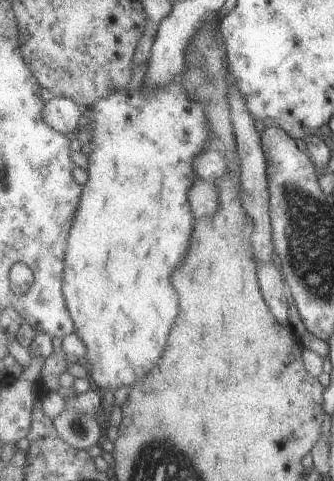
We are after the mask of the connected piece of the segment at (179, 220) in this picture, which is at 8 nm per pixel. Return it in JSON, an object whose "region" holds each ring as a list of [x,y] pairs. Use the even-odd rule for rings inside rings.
{"region":[[[178,78],[170,84],[168,89],[164,91],[156,91],[156,95],[152,93],[152,97],[144,97],[142,91],[134,91],[128,93],[128,91],[122,90],[101,99],[100,102],[96,102],[90,107],[89,120],[91,120],[90,126],[92,127],[92,138],[90,142],[95,143],[95,149],[91,154],[88,154],[90,163],[88,169],[88,183],[83,184],[84,193],[82,193],[82,203],[78,207],[78,213],[76,213],[78,219],[74,221],[73,229],[71,231],[70,251],[66,255],[65,264],[65,277],[63,286],[64,295],[70,310],[71,315],[76,326],[76,335],[82,341],[85,346],[86,355],[90,364],[90,377],[98,385],[99,389],[104,392],[111,390],[113,393],[121,387],[132,387],[136,381],[144,379],[152,367],[156,365],[156,361],[164,355],[164,349],[166,349],[166,343],[168,343],[168,335],[170,335],[170,329],[172,325],[176,323],[176,317],[178,317],[178,293],[172,285],[172,273],[178,269],[178,265],[184,261],[186,257],[186,251],[188,251],[188,245],[190,245],[190,237],[192,237],[192,231],[194,231],[194,225],[196,217],[192,207],[190,207],[190,201],[188,201],[188,191],[192,187],[192,183],[196,181],[196,173],[194,173],[194,165],[192,165],[192,159],[196,155],[200,155],[204,149],[209,150],[213,146],[213,135],[209,126],[209,121],[204,115],[204,109],[200,102],[194,103],[189,99],[187,89],[183,84],[178,81]]]}

